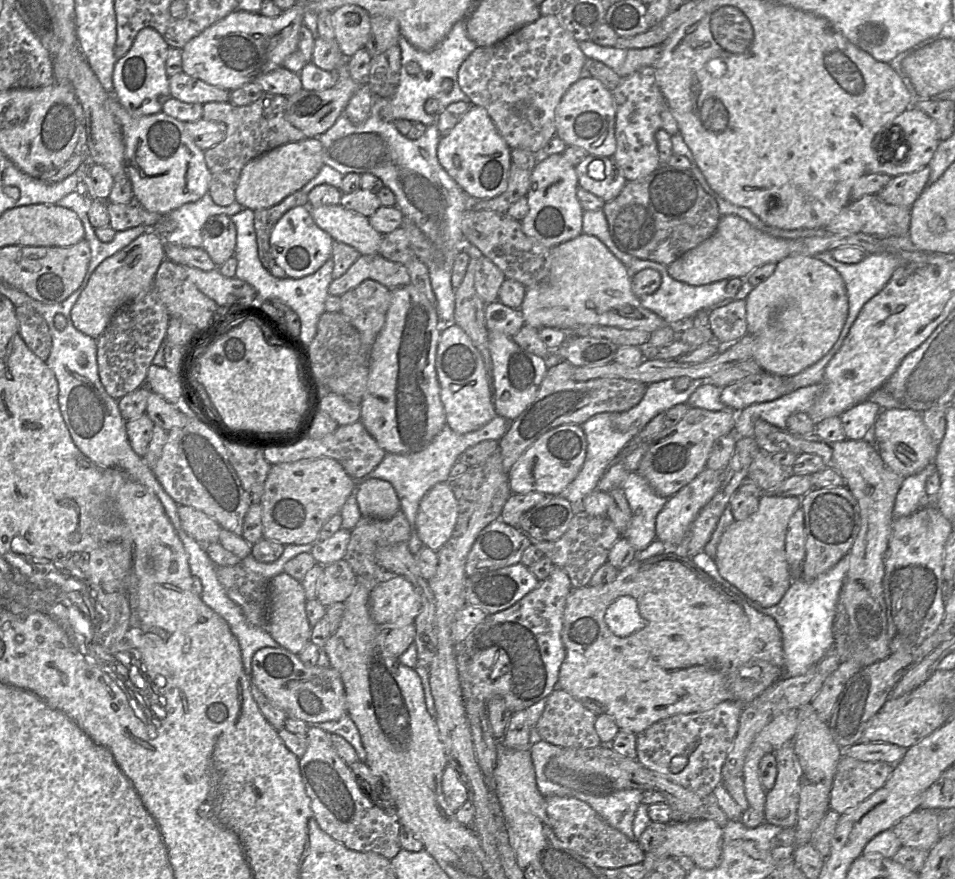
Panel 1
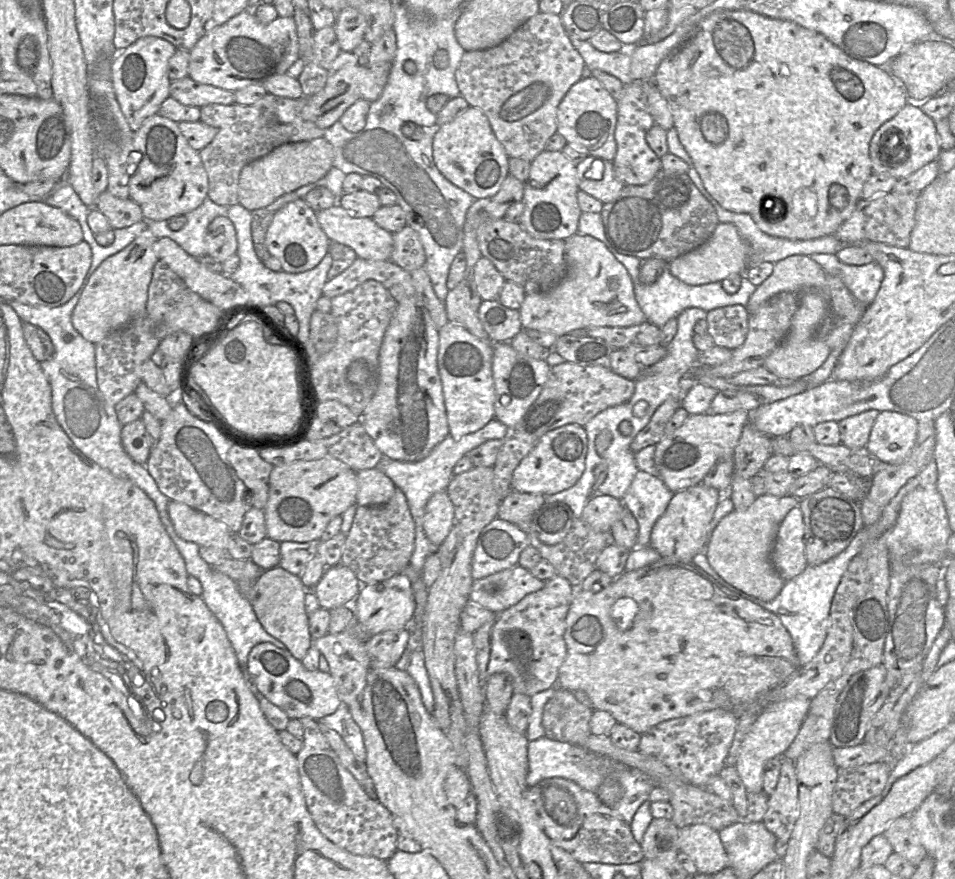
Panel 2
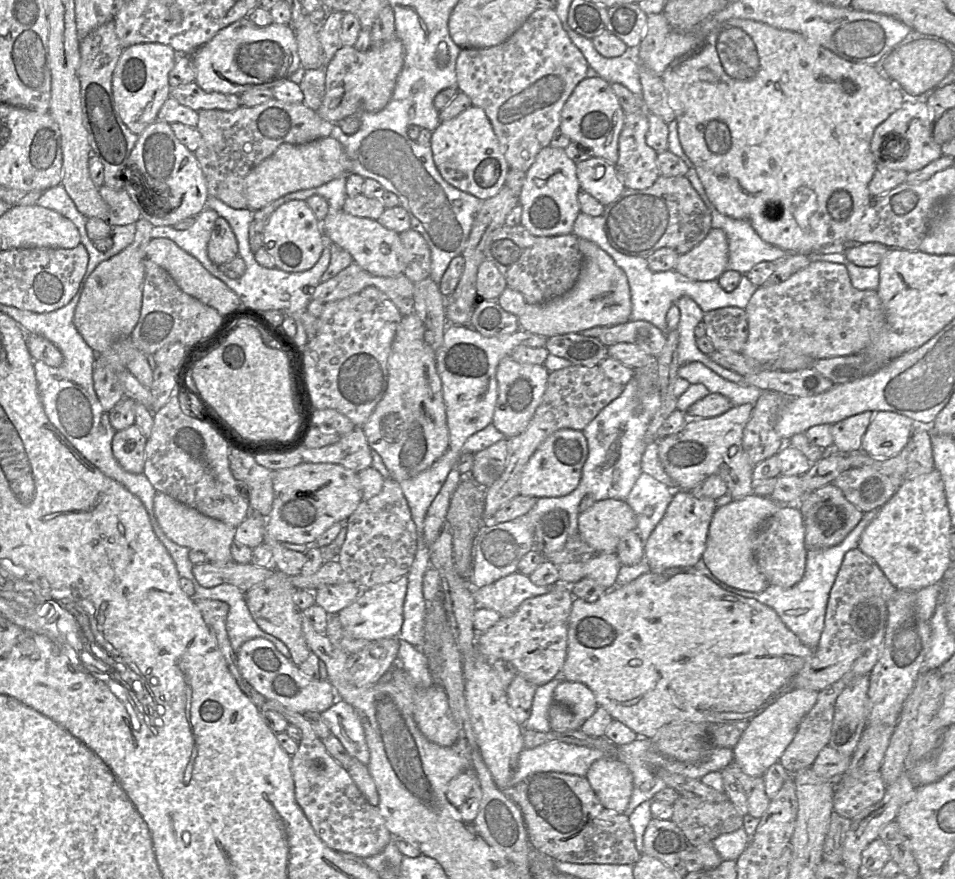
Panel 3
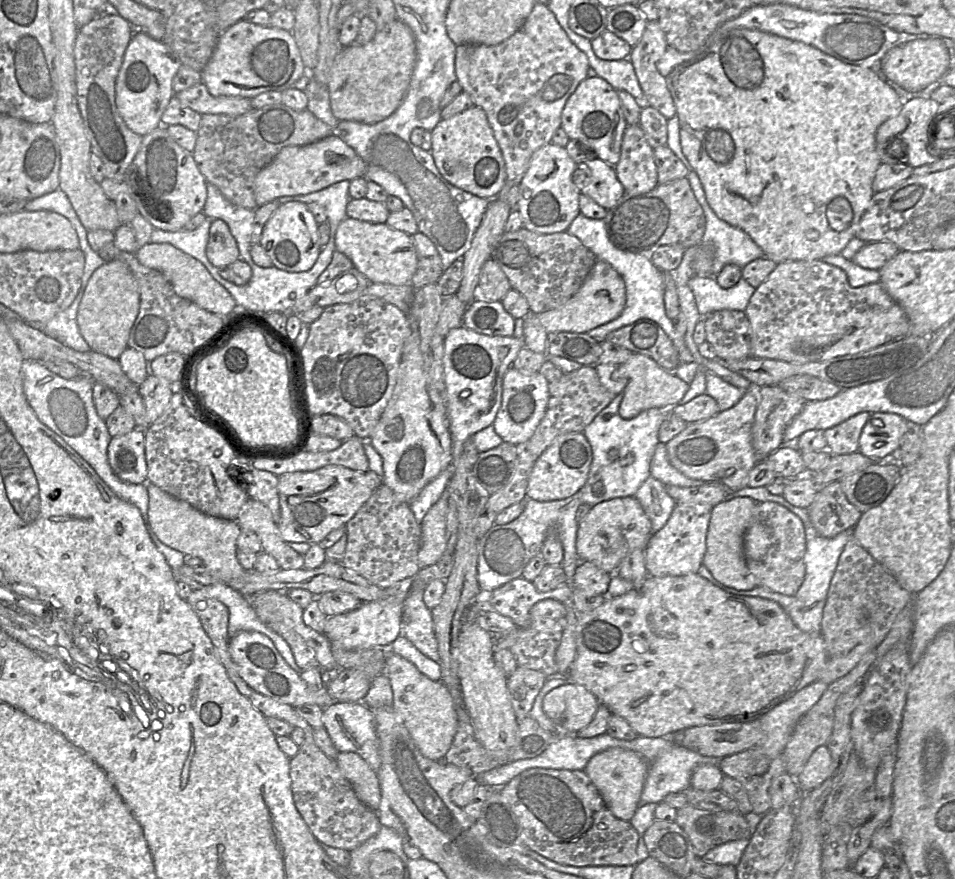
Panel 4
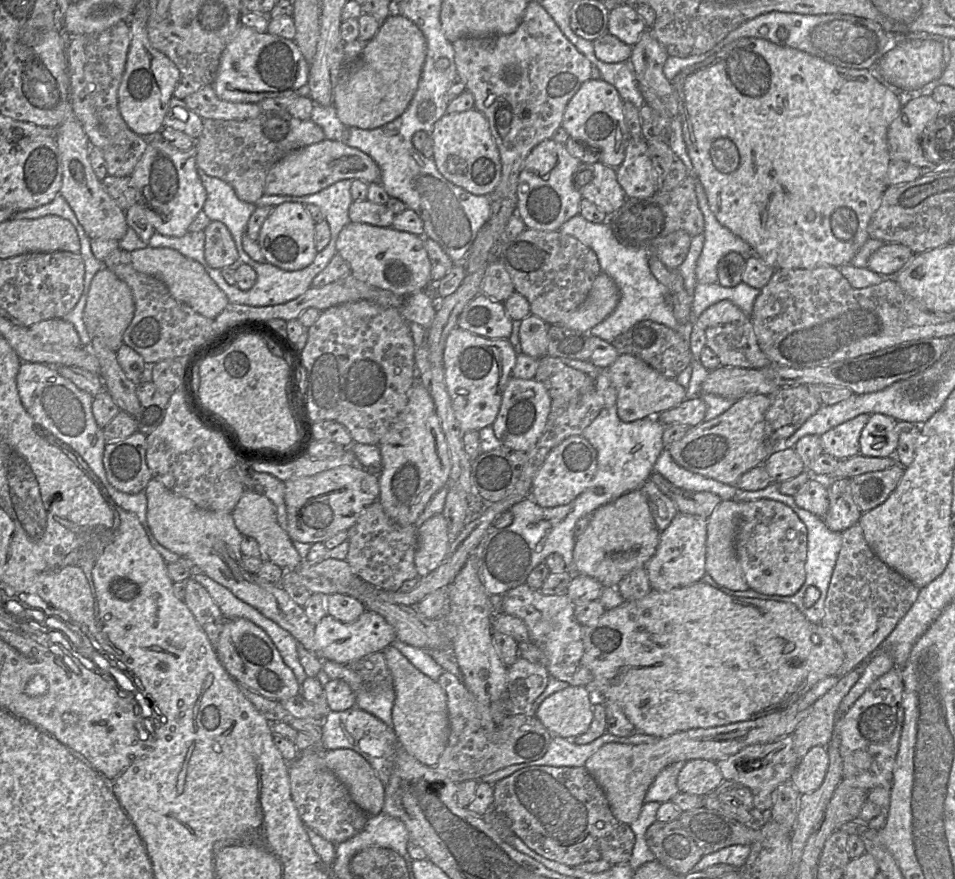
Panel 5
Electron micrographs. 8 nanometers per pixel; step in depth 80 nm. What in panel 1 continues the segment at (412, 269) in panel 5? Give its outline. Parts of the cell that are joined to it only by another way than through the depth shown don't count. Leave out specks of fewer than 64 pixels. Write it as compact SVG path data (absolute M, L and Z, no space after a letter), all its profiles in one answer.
M340 204L310 207L310 212L317 226L334 241L355 248L361 255L378 253L382 234L371 226L368 217Z

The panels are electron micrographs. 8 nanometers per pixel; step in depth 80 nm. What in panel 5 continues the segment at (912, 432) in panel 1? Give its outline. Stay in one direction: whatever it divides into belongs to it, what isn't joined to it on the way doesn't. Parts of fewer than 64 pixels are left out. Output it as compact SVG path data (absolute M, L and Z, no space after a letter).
M870 415L859 438L859 454L869 457L895 456L898 445L896 425L897 420L888 415Z

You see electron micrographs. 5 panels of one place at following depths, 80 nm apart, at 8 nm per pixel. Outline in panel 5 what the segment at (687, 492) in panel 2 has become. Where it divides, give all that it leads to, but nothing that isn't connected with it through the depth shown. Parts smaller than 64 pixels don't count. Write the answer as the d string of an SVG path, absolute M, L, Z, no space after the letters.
M678 512L669 526L660 532L657 549L645 565L651 589L667 591L701 581L702 577L706 573L706 539L707 519L696 515Z

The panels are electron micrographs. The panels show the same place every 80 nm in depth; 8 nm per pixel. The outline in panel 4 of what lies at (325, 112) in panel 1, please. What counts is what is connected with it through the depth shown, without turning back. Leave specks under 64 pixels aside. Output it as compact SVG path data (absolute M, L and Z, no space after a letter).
M399 19L378 30L365 45L344 47L330 71L328 91L333 115L338 119L375 124L392 115L402 103L416 63L412 30Z

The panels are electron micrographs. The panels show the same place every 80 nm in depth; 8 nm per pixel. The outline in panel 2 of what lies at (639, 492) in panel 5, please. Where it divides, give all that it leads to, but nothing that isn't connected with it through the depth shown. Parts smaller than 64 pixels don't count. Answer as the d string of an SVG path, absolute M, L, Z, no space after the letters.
M597 495L587 501L581 518L595 531L610 533L612 524L624 507L622 500L609 495Z

